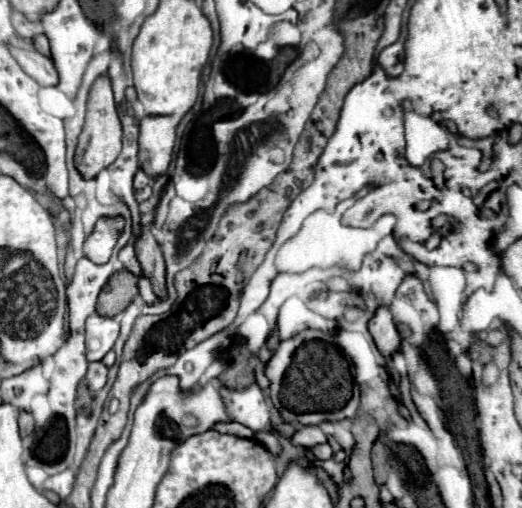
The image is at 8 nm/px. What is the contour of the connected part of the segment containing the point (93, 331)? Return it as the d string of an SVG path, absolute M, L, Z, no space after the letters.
M98 313L86 319L86 359L102 361L104 355L114 347L114 341L120 333L116 319L100 317Z

